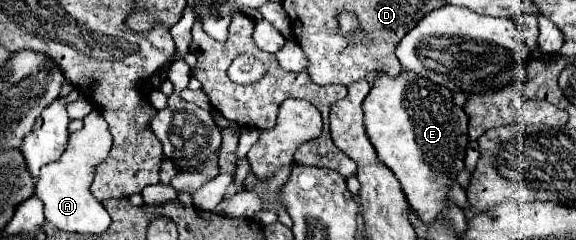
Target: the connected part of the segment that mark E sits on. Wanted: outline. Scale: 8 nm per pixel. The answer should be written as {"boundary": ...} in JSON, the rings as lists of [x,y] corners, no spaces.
{"boundary":[[[401,71],[397,77],[391,77],[387,73],[379,73],[375,77],[373,87],[363,101],[363,113],[367,137],[371,139],[377,157],[395,173],[409,205],[417,211],[421,221],[433,223],[433,219],[437,219],[437,215],[445,211],[447,191],[455,183],[457,173],[465,167],[463,159],[469,143],[465,111],[453,103],[453,95],[447,87],[441,87],[421,75],[415,75],[413,71]]]}

